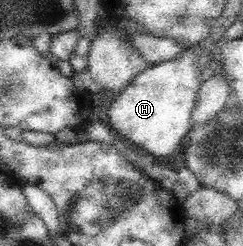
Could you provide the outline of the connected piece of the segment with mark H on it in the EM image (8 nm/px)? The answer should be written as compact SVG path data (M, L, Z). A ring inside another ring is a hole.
M198 47L184 49L177 58L149 65L139 72L111 102L108 109L111 130L155 157L173 154L191 128L191 112L202 83L197 67L199 51Z

